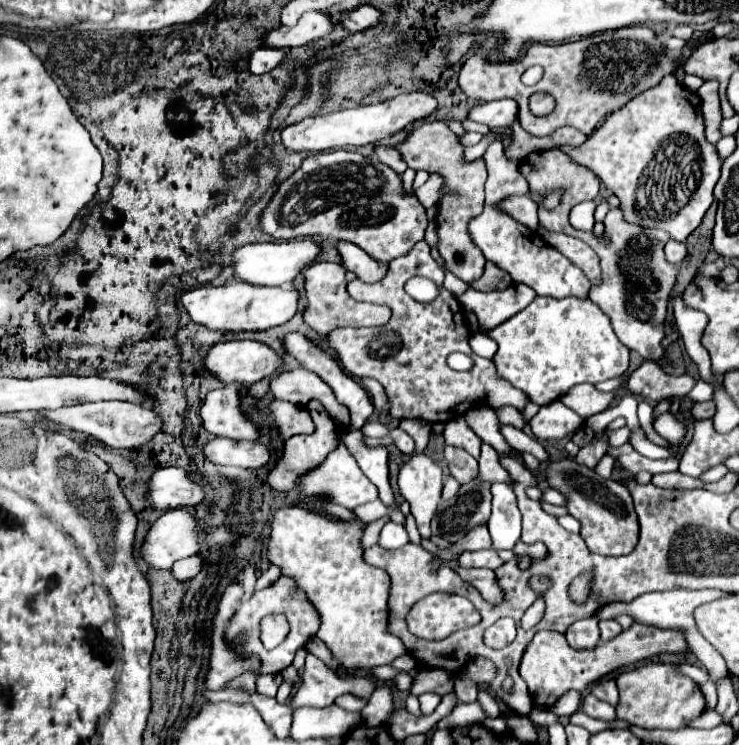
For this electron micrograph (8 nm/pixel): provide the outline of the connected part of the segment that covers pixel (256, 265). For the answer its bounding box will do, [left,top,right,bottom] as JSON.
[233,237,321,285]

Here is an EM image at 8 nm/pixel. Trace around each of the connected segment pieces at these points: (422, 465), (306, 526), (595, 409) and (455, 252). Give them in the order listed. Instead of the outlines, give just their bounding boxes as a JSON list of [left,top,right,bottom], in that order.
[[399,455,443,539],[267,507,405,669],[561,383,615,419],[399,121,487,283]]

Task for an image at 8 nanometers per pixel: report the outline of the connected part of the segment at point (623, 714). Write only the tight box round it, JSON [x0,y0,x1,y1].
[615,663,705,729]

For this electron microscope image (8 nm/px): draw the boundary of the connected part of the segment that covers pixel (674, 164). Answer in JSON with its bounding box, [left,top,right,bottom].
[557,77,721,241]

